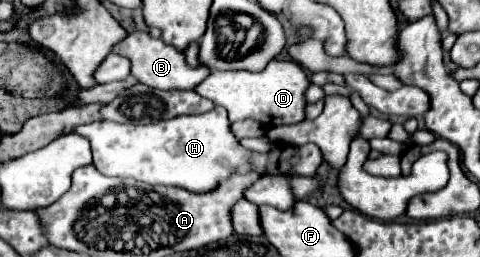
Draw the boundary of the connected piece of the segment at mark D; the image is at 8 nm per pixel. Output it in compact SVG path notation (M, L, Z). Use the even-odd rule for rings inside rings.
M273 58L269 66L261 72L211 72L209 78L205 78L195 92L203 98L211 100L215 106L223 106L229 112L229 120L237 122L243 118L257 118L269 126L279 124L297 124L305 120L305 90L309 88L307 72L293 60Z

